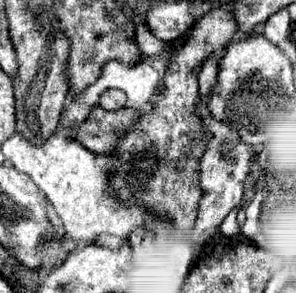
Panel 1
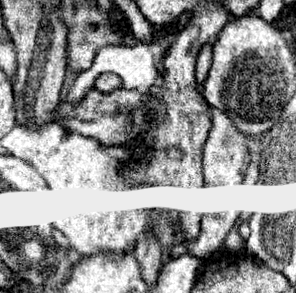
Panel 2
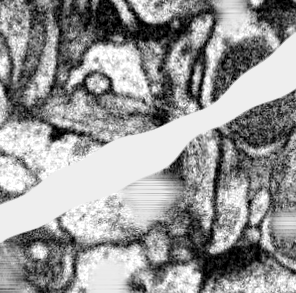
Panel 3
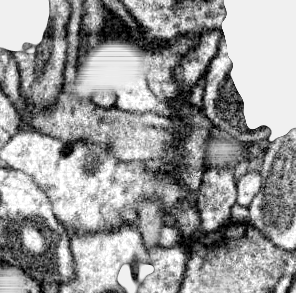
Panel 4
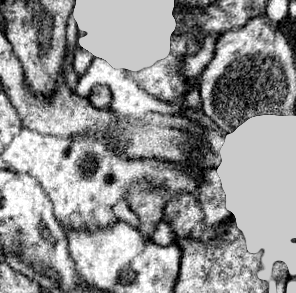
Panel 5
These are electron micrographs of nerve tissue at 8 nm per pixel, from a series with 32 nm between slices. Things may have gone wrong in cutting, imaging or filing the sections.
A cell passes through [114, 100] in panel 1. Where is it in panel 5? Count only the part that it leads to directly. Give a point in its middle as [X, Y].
[101, 97]

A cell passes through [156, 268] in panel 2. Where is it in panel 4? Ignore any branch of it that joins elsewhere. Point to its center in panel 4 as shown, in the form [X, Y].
[151, 220]

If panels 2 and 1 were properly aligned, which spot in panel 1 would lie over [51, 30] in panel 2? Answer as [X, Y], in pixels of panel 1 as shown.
[56, 41]

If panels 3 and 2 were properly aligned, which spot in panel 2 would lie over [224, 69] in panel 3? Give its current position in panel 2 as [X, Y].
[230, 69]

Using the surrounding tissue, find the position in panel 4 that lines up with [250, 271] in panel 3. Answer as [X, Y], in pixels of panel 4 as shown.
[238, 249]

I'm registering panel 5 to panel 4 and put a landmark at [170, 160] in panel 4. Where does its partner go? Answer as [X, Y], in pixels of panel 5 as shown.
[171, 157]

